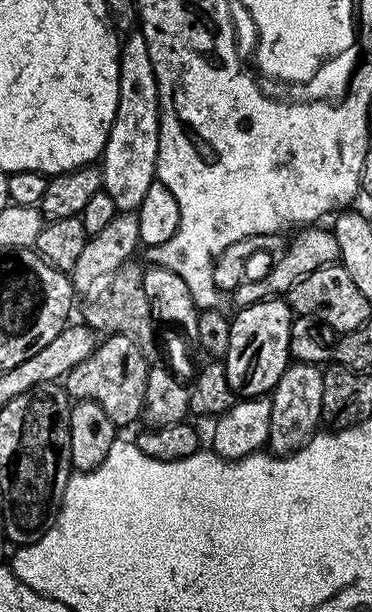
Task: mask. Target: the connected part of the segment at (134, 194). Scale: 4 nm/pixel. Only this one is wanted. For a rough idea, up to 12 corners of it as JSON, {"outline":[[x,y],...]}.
{"outline":[[143,32],[123,37],[99,165],[117,213],[157,183],[160,95]]}

